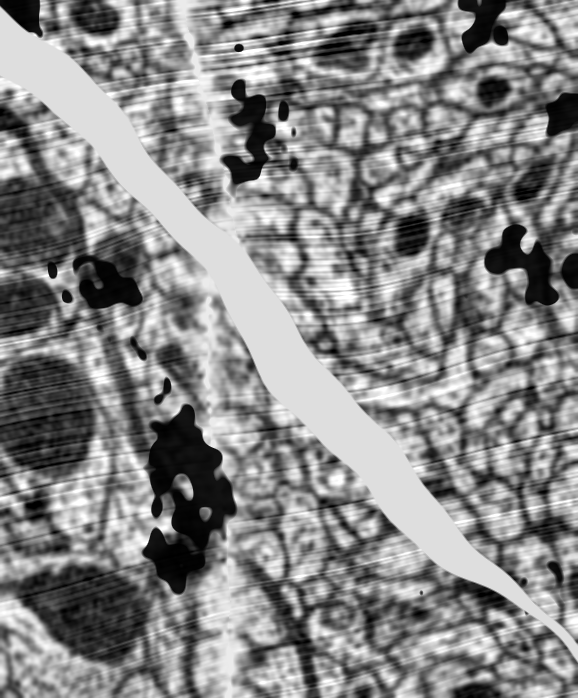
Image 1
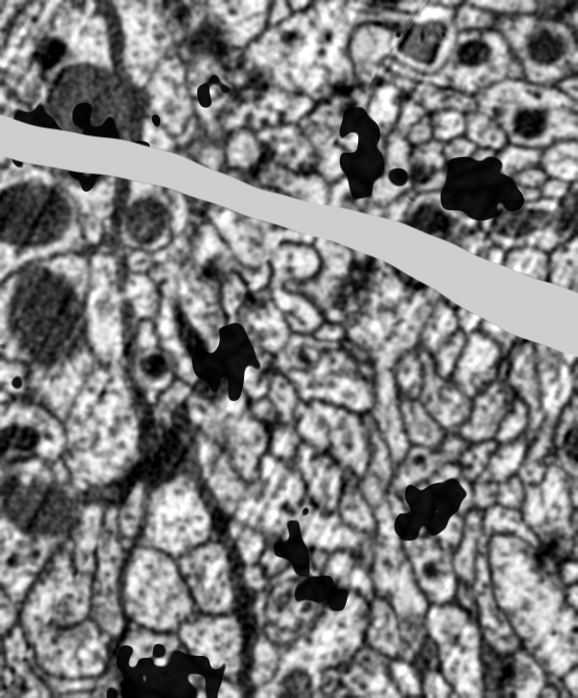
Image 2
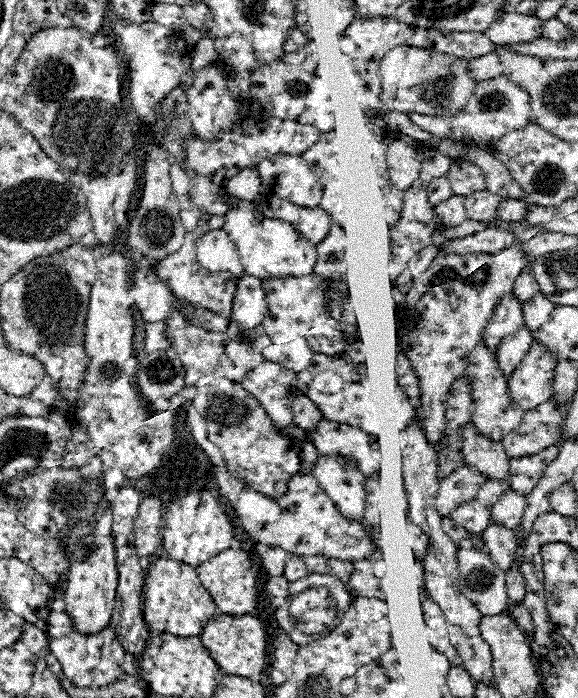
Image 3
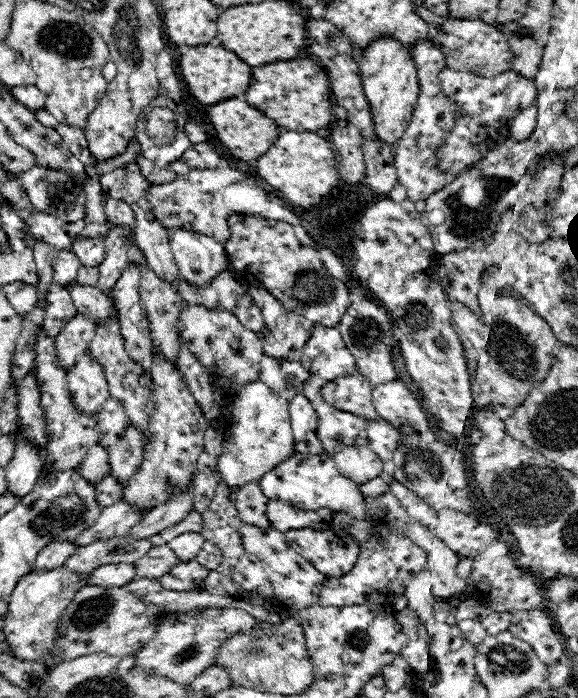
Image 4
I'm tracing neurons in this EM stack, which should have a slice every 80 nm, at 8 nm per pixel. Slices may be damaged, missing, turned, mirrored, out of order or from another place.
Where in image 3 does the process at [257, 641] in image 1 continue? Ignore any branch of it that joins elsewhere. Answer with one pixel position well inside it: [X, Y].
[230, 577]

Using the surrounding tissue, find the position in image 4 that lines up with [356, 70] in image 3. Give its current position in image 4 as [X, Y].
[328, 660]

